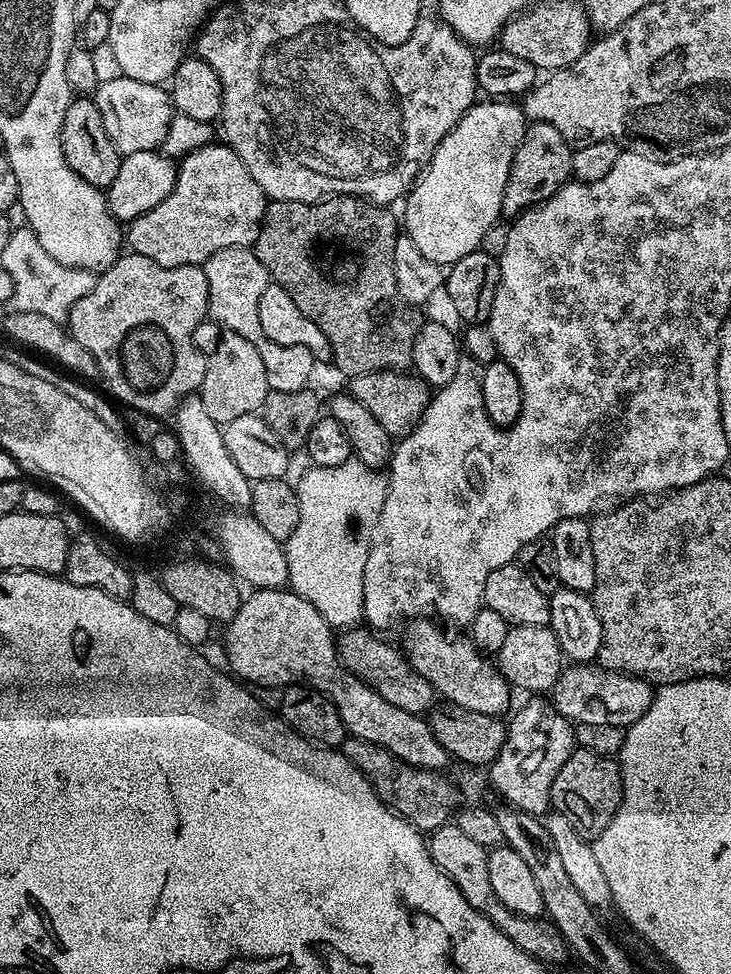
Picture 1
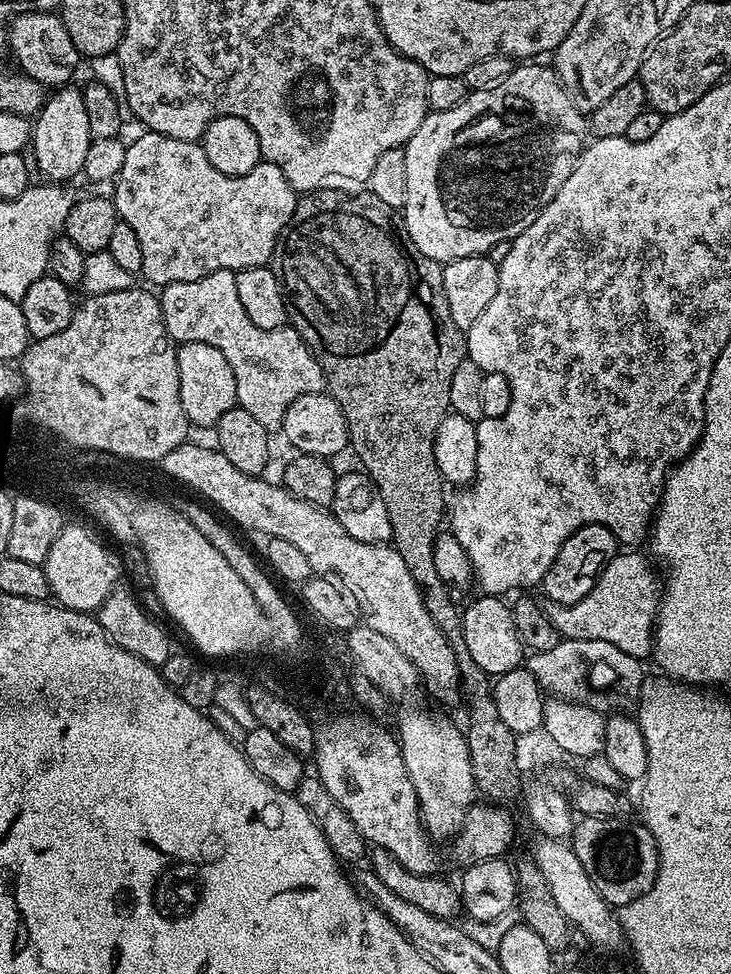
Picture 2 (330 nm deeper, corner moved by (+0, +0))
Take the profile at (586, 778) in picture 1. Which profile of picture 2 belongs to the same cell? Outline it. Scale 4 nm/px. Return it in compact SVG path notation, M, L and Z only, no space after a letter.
M586 816L575 821L570 847L590 874L590 882L609 906L619 906L642 898L654 886L660 865L660 851L650 830L642 822L618 816Z

